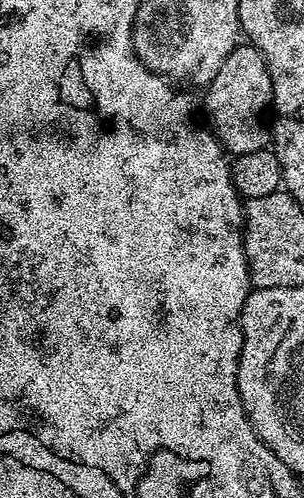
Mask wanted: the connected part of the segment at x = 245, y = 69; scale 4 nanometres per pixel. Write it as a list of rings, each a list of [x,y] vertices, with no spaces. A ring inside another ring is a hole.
[[[240,43],[235,50],[221,63],[221,71],[213,75],[210,85],[206,86],[203,97],[203,109],[207,112],[206,124],[209,126],[215,138],[228,154],[240,157],[249,155],[253,151],[261,151],[269,145],[269,125],[263,122],[263,116],[268,116],[271,108],[271,80],[267,70],[267,61],[250,43]]]

